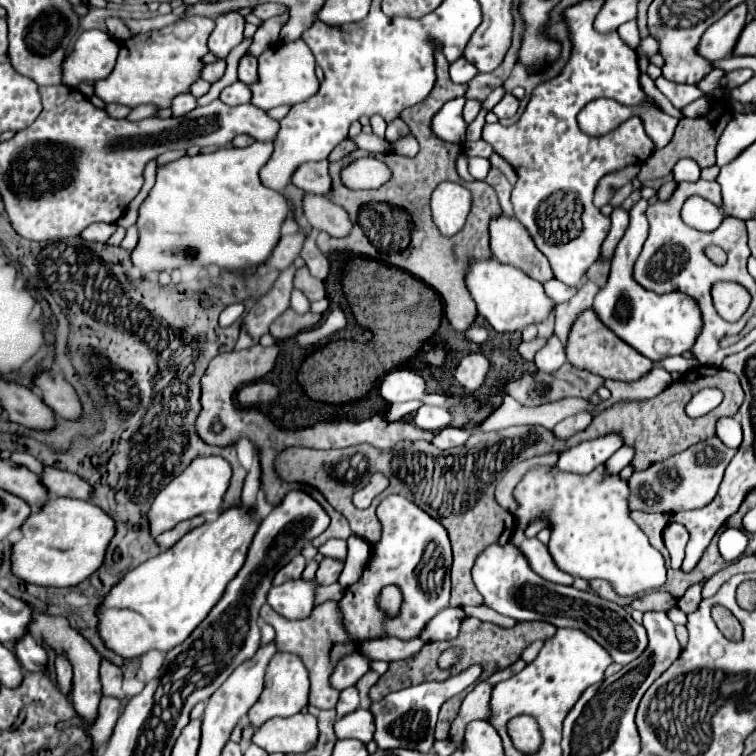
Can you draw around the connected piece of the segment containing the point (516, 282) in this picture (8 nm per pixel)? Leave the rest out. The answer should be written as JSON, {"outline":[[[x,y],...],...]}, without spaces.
{"outline":[[[470,258],[466,270],[466,288],[476,302],[478,314],[482,314],[496,332],[524,330],[524,326],[544,320],[554,306],[552,300],[544,296],[544,288],[538,280],[532,280],[520,268],[512,264],[502,264],[496,258]]]}

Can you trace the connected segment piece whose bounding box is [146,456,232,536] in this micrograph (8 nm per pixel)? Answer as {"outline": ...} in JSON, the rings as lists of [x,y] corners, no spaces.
{"outline":[[[208,456],[208,458],[196,458],[180,476],[176,476],[164,490],[160,490],[160,494],[156,496],[156,500],[152,502],[146,518],[150,524],[150,534],[158,536],[170,528],[174,528],[176,524],[190,520],[194,516],[208,516],[208,514],[218,514],[224,494],[228,490],[228,482],[230,482],[230,464],[220,458],[220,456]]]}

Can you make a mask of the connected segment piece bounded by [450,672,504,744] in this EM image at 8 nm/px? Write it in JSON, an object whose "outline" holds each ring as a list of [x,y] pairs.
{"outline":[[[496,672],[486,678],[484,682],[480,682],[464,700],[460,706],[460,712],[456,716],[456,720],[450,726],[450,740],[452,742],[460,742],[462,734],[464,734],[464,726],[472,720],[486,720],[488,718],[488,700],[492,694],[492,688],[496,682],[502,682],[504,676],[496,676]]]}

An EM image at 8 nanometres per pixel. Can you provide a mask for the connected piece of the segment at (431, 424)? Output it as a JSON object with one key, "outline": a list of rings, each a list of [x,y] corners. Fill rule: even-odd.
{"outline":[[[422,404],[418,408],[418,412],[414,414],[414,424],[420,426],[422,430],[438,432],[438,430],[450,426],[450,414],[448,414],[448,410],[444,406]]]}

